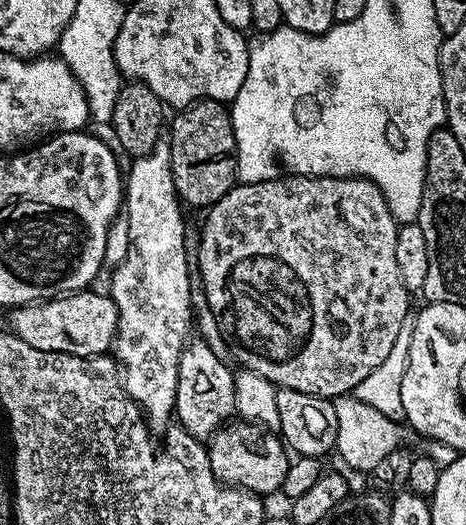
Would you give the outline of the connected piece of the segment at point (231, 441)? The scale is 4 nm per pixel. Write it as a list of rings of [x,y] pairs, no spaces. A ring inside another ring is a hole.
[[[238,419],[237,424],[233,423],[226,423],[207,444],[215,478],[234,488],[255,492],[262,498],[268,497],[268,492],[280,493],[291,463],[290,453],[280,435],[262,424],[250,424],[248,420]]]

